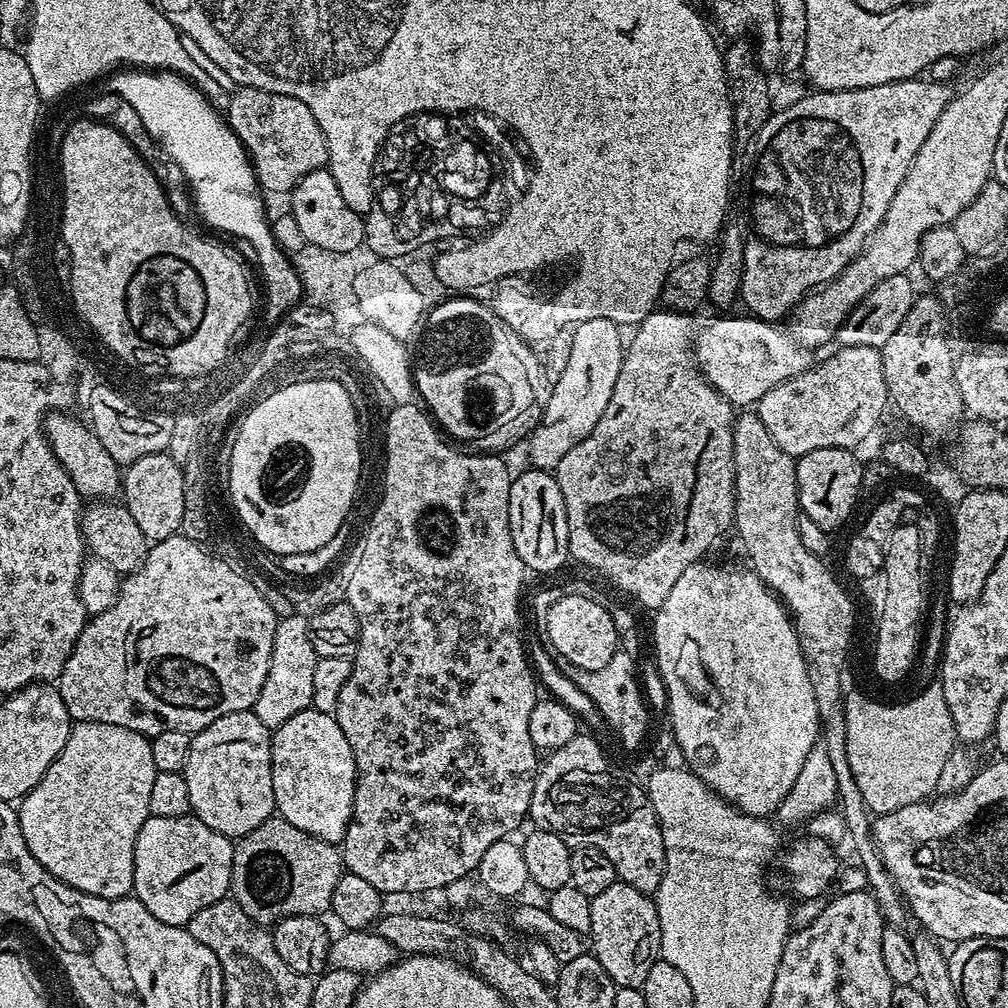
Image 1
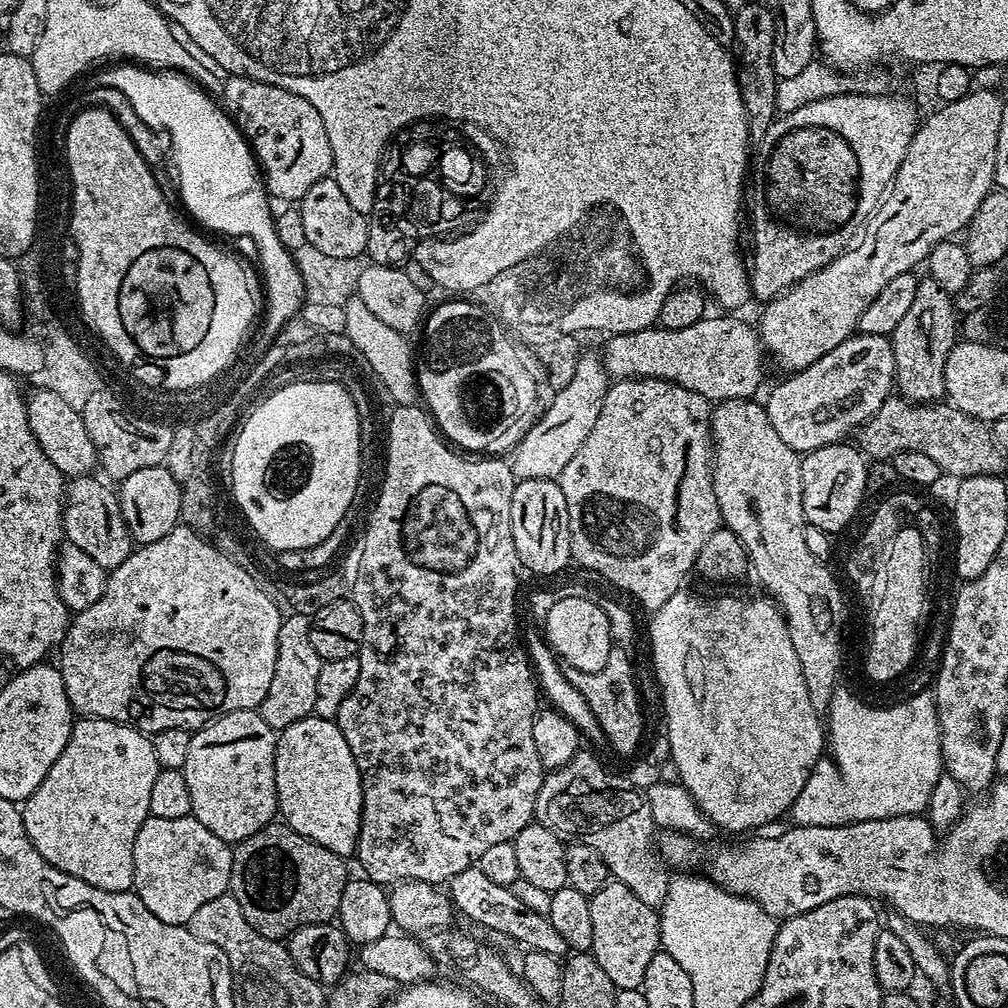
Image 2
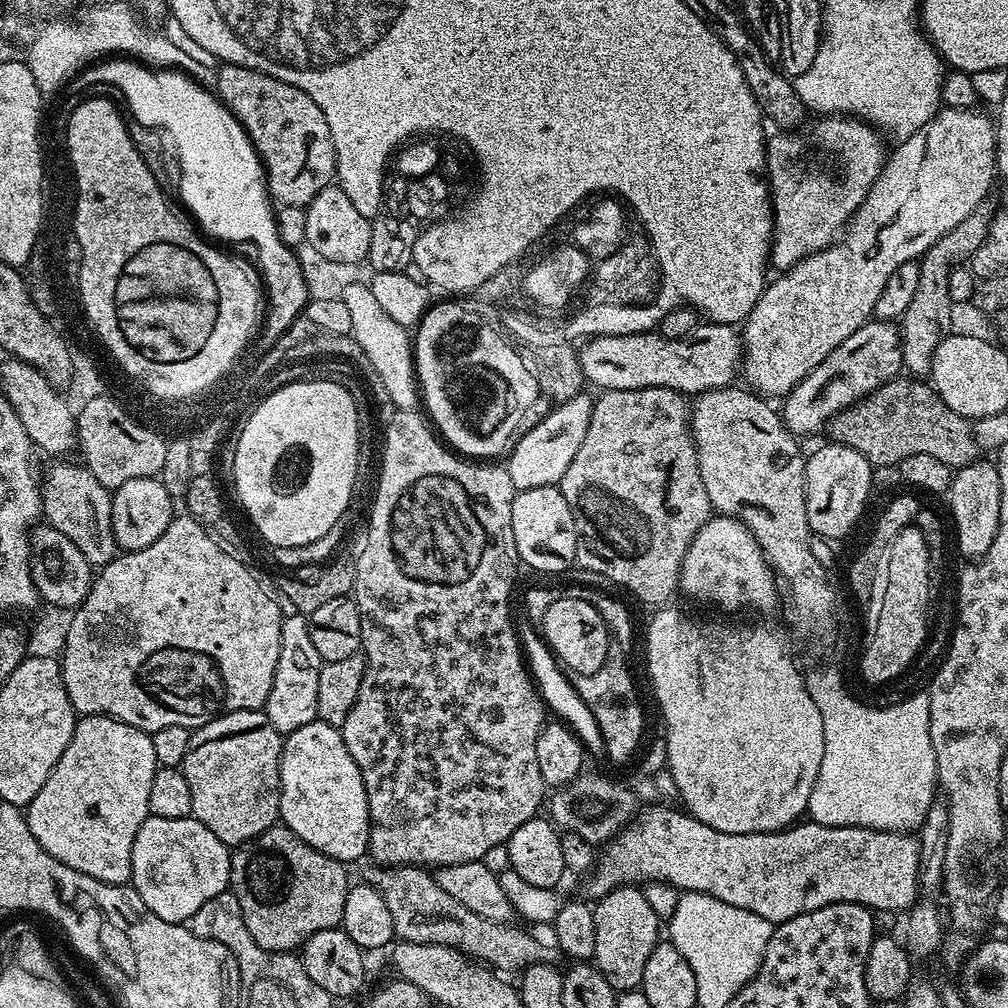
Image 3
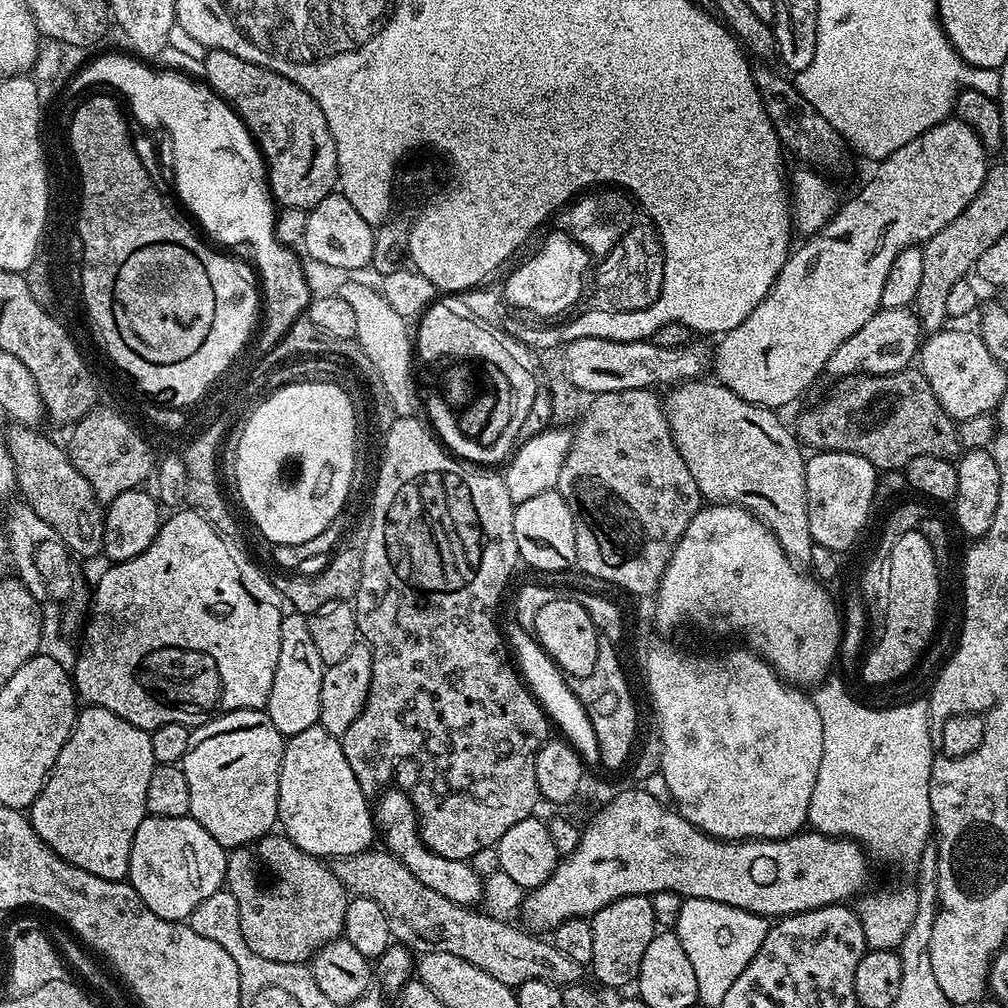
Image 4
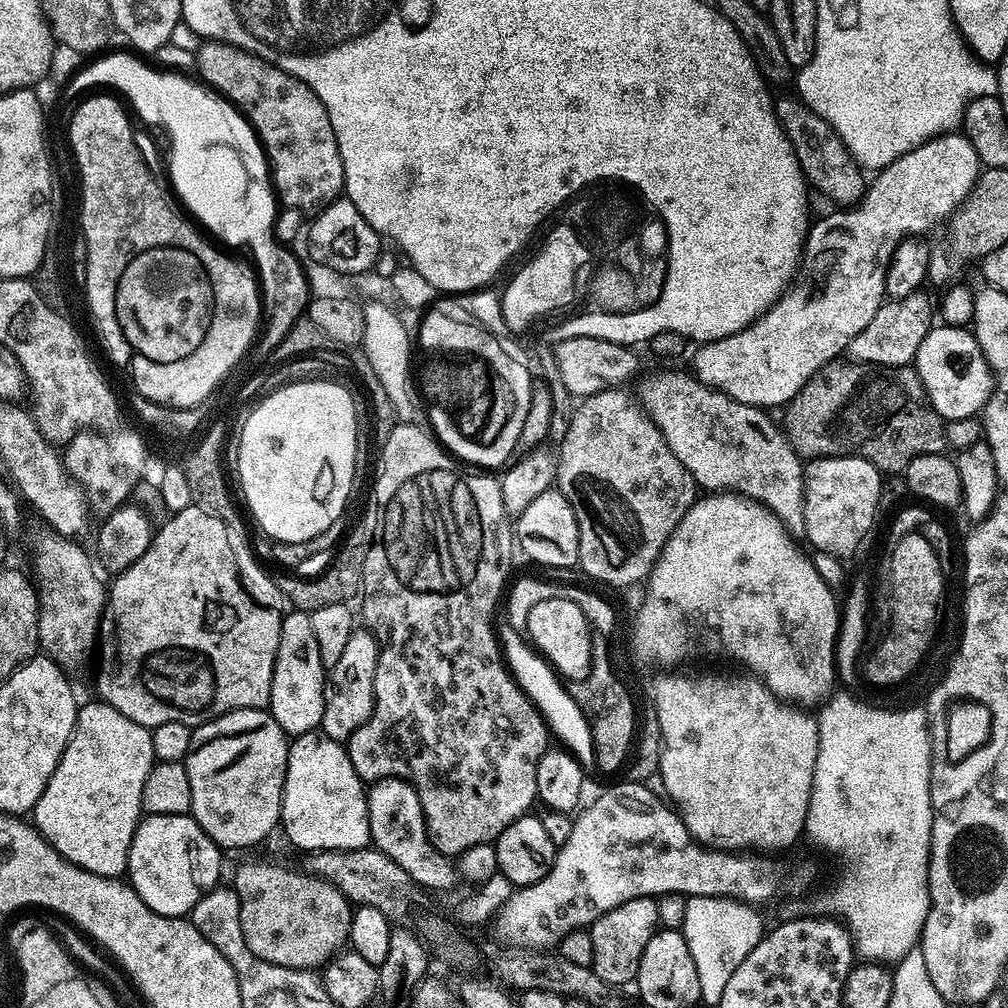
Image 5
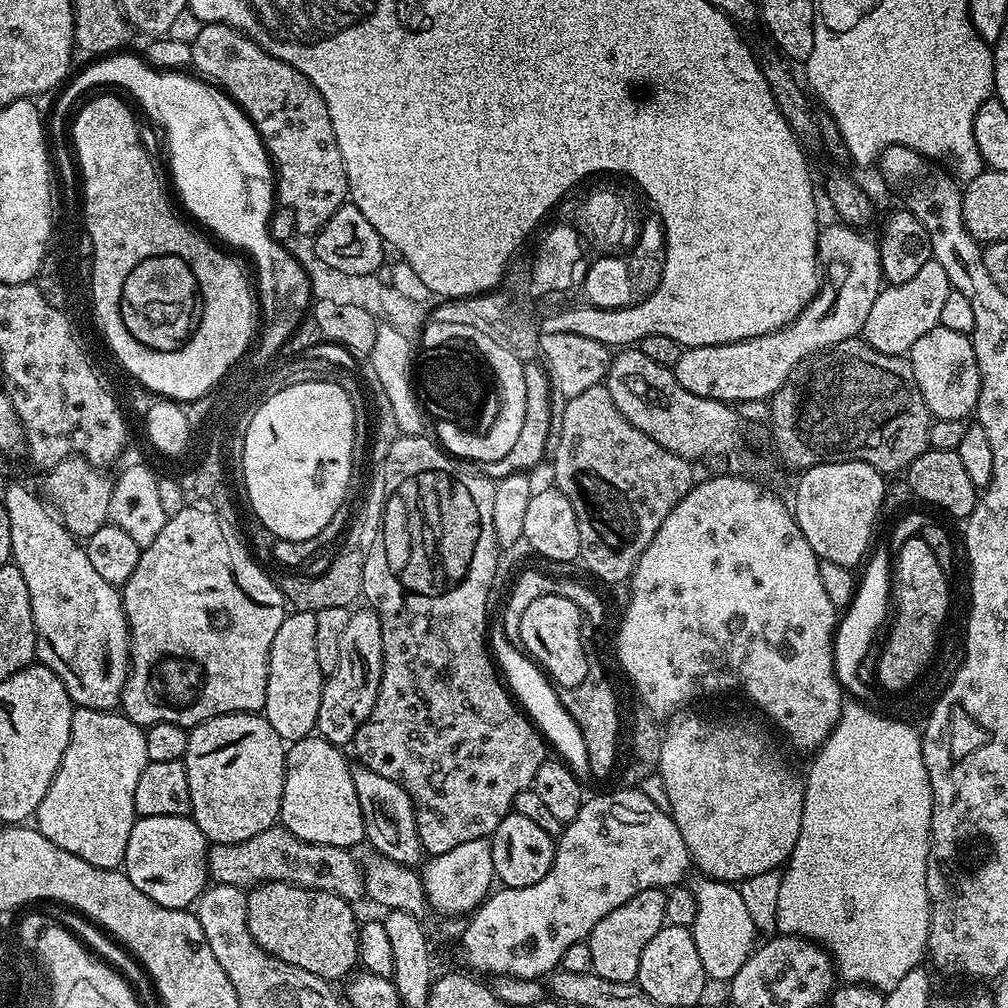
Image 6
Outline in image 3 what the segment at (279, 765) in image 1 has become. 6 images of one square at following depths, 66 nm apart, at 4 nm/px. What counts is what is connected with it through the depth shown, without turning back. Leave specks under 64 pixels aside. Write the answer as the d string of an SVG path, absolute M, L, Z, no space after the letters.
M317 718L283 737L279 819L302 842L330 858L341 862L365 859L370 827L366 786L340 730L333 724Z

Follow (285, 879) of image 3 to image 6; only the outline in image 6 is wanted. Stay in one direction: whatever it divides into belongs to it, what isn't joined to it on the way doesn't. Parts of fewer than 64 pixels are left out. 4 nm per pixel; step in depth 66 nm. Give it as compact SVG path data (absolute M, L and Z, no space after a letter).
M267 880L248 892L246 922L262 950L318 978L337 982L343 981L357 967L360 958L360 929L352 908L349 901L332 892L303 888L281 880Z

